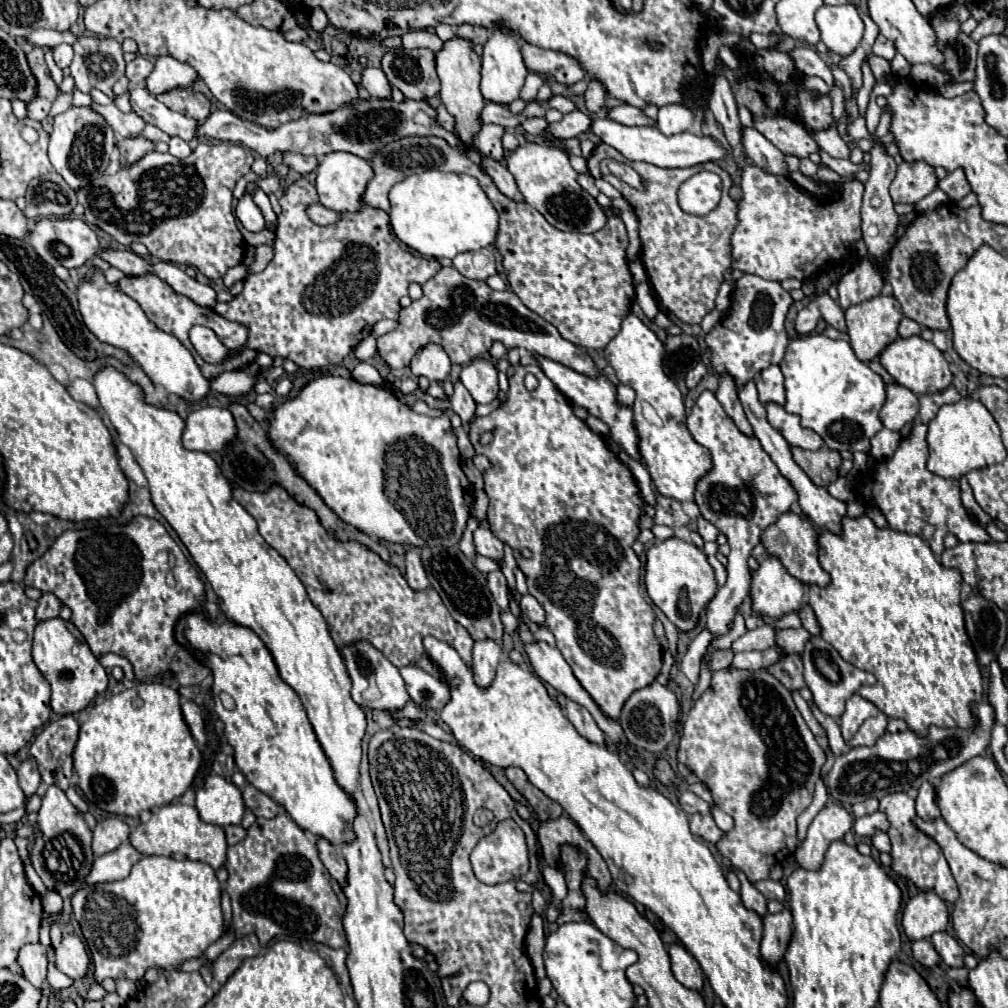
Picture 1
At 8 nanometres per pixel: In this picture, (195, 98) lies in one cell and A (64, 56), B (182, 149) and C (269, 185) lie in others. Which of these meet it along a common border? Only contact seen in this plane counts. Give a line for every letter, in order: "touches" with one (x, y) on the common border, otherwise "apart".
A: apart
B: apart
C: apart

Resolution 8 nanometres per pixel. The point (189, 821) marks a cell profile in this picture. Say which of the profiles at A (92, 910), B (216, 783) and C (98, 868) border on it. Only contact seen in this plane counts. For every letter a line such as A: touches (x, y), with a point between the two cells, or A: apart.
A: touches (182, 859)
B: touches (204, 820)
C: touches (136, 848)

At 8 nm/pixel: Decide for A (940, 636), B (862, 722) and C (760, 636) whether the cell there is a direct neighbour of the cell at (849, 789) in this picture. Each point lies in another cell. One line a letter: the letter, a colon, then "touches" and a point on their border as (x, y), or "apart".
A: touches (950, 727)
B: touches (869, 745)
C: apart

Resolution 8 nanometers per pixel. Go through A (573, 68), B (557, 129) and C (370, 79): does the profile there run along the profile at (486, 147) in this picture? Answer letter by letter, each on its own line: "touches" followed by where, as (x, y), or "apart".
A: apart
B: apart
C: apart

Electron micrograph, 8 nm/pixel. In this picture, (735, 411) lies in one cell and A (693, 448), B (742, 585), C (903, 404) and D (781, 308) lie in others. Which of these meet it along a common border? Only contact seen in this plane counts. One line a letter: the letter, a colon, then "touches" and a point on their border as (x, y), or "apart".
A: apart
B: touches (730, 418)
C: apart
D: touches (733, 380)

